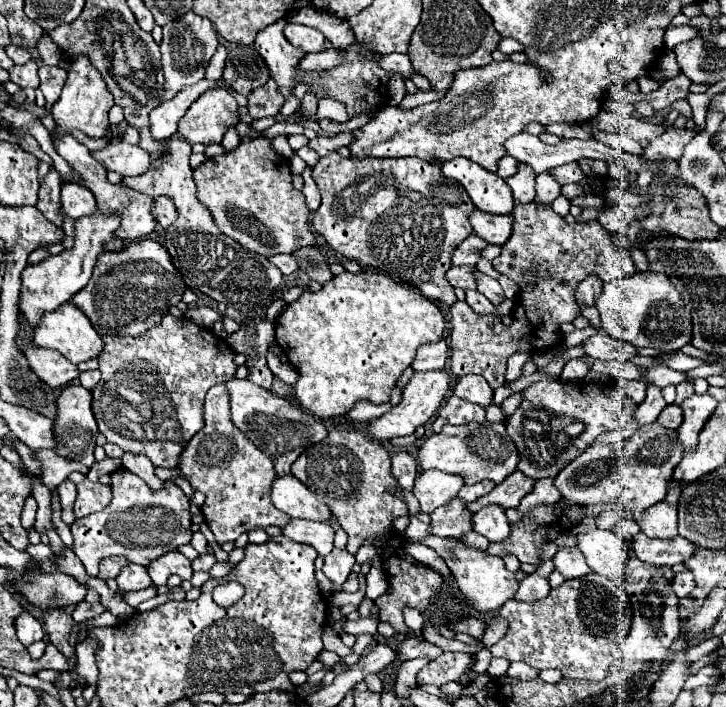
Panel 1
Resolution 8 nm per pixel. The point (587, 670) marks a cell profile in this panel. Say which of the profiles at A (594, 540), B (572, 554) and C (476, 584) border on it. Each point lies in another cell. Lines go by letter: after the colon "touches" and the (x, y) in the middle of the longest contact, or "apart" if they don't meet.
A: touches (605, 576)
B: touches (578, 577)
C: touches (504, 604)

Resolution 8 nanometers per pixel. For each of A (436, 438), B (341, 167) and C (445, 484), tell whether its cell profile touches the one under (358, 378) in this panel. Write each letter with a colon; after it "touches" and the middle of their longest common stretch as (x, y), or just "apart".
A: apart
B: touches (403, 284)
C: apart

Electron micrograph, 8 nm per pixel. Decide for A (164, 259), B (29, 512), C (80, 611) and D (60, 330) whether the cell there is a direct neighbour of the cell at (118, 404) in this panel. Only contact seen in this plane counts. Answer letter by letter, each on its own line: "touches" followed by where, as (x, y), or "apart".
A: touches (137, 335)
B: apart
C: apart
D: touches (102, 346)

